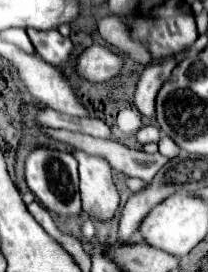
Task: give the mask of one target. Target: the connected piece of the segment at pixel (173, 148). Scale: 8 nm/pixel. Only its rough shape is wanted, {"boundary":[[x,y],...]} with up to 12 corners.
{"boundary":[[167,135],[159,139],[159,153],[173,159],[179,155],[175,145]]}

